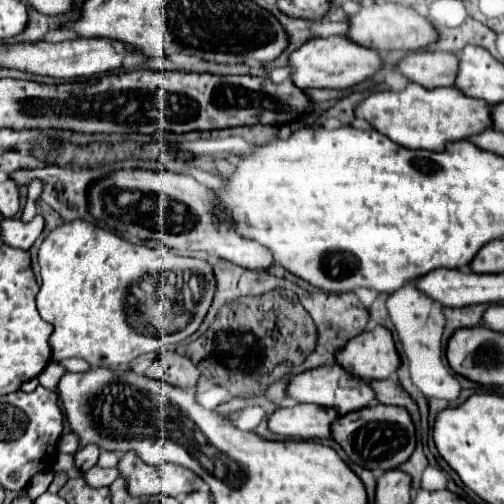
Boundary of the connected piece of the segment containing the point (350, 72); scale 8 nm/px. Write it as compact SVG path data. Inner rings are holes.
M329 36L329 38L313 38L305 42L299 50L291 54L289 64L295 68L293 82L299 88L351 88L355 84L365 82L375 72L381 70L383 60L377 50L363 48L357 42L351 42L347 36Z

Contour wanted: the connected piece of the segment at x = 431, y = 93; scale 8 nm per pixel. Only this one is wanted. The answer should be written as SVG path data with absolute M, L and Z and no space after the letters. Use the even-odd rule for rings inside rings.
M409 84L401 92L375 92L369 98L365 98L357 110L357 118L365 118L375 126L377 132L385 134L399 146L417 150L433 150L443 152L447 144L467 140L475 134L485 132L487 128L493 128L491 120L491 106L483 100L475 100L465 96L463 92L451 88L433 88L427 90L419 84Z

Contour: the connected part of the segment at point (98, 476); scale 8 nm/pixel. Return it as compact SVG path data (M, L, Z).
M93 466L91 470L87 470L85 474L85 480L89 486L93 488L101 488L101 486L109 486L117 476L117 468L101 468L101 466Z

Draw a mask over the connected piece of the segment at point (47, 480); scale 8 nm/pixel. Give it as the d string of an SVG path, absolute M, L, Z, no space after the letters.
M45 470L43 472L37 473L37 476L29 482L29 486L27 486L27 494L35 500L35 498L39 498L47 488L49 488L49 484L53 481L54 471Z

